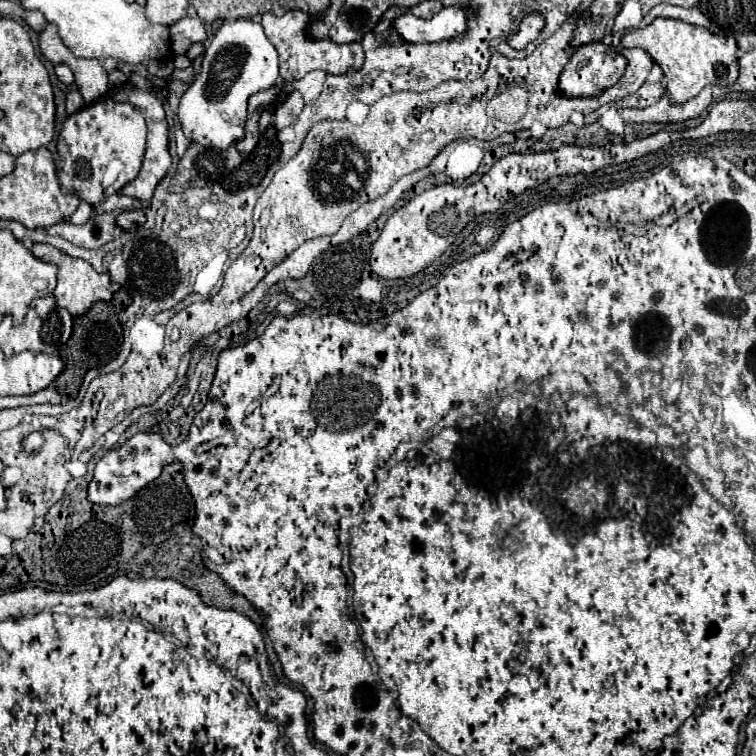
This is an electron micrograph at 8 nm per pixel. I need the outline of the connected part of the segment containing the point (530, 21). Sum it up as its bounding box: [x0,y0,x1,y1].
[506,11,546,49]

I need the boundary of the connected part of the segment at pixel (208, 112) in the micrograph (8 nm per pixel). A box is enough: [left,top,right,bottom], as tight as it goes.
[178,19,278,151]

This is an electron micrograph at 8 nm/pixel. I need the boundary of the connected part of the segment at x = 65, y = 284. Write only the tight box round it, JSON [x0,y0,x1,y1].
[30,243,112,317]

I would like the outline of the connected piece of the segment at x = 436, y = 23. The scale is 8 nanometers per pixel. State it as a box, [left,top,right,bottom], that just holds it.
[394,5,466,43]

